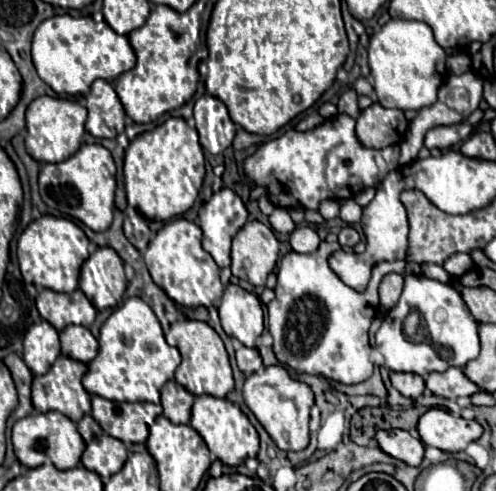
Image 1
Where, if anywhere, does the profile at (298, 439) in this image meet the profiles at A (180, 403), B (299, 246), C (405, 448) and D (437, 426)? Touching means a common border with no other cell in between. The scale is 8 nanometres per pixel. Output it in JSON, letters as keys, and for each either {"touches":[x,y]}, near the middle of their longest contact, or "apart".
{"A":"apart","B":"apart","C":"apart","D":"apart"}

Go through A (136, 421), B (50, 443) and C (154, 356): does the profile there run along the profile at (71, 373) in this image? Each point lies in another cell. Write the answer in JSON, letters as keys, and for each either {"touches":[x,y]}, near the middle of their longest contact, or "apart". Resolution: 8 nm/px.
{"A":{"touches":[90,405]},"B":{"touches":[63,414]},"C":{"touches":[83,384]}}

